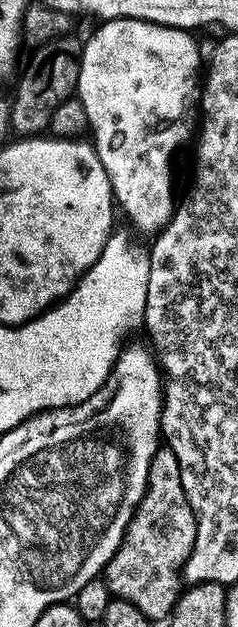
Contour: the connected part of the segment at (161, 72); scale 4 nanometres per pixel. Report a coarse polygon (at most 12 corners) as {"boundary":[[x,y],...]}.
{"boundary":[[111,18],[76,97],[132,225],[175,209],[199,118],[188,30]]}

